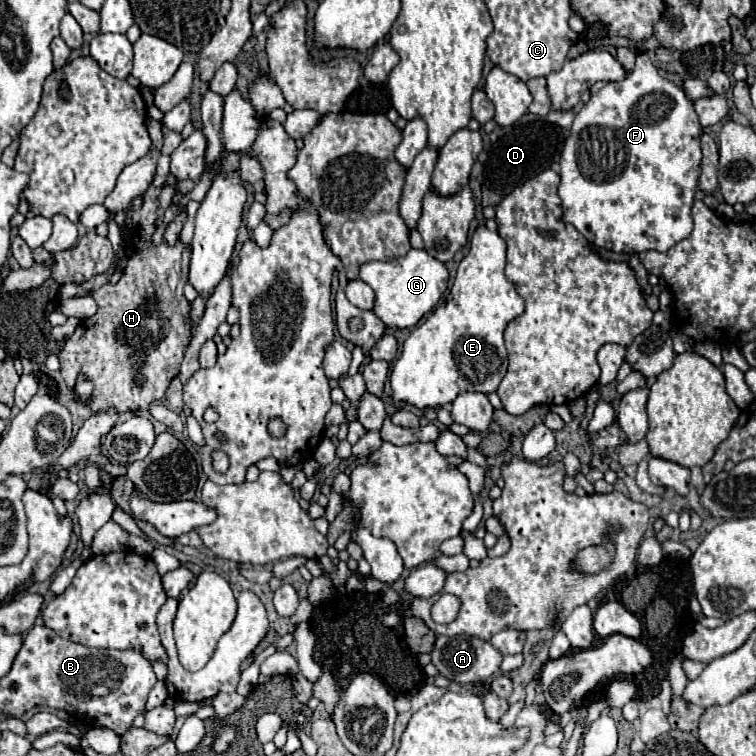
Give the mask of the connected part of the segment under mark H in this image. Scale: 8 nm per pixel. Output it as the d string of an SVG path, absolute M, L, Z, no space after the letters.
M152 184L142 198L142 206L138 210L126 212L126 220L120 226L120 234L128 248L128 266L116 284L106 284L98 292L94 292L98 312L92 318L86 318L78 324L76 332L66 340L64 350L60 352L60 372L74 396L78 374L84 374L94 384L90 398L84 402L84 406L88 406L94 412L104 410L108 406L116 406L120 412L148 410L152 400L160 398L170 386L172 378L178 374L184 350L188 346L190 302L182 294L182 284L188 278L190 248L182 240L178 240L178 244L174 246L166 242L158 246L152 244L152 234L156 232L156 210L160 192L162 188Z

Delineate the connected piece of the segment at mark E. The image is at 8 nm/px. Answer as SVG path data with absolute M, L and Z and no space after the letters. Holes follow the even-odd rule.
M486 226L476 228L470 238L470 252L460 262L454 286L444 304L434 308L404 342L402 354L390 374L392 398L396 402L408 402L426 410L454 402L458 392L496 392L508 368L502 332L510 320L524 312L524 300L506 278L504 266L506 242ZM462 370L468 370L468 378Z

